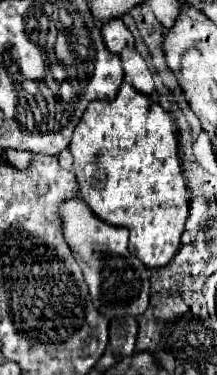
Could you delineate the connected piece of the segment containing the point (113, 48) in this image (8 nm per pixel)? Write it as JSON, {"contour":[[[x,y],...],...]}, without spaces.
{"contour":[[[114,18],[102,26],[102,38],[106,48],[114,54],[120,54],[124,48],[134,48],[134,38],[120,18]]]}

